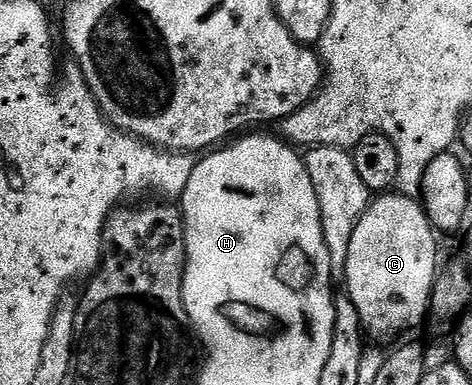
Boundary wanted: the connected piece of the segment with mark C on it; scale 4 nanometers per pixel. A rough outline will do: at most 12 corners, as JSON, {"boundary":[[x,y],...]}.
{"boundary":[[378,196],[343,270],[362,330],[389,341],[430,312],[425,206]]}

